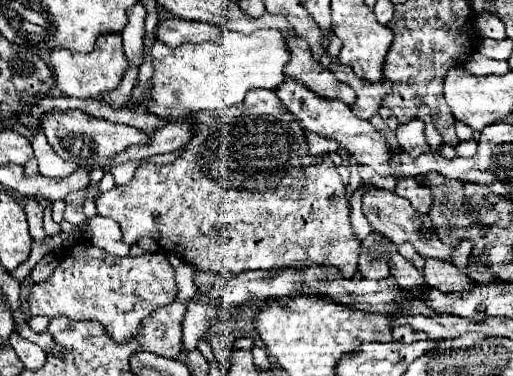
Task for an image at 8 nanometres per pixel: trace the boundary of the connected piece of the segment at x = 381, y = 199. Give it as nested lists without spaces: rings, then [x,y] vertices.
[[[361,182],[361,188],[367,188],[369,192],[363,194],[363,214],[369,220],[371,228],[389,236],[391,242],[395,242],[397,246],[403,242],[411,242],[415,246],[415,250],[423,256],[423,258],[437,258],[437,260],[445,260],[451,262],[453,260],[453,252],[455,246],[447,246],[439,240],[439,236],[435,236],[435,228],[431,226],[431,220],[427,214],[417,212],[409,200],[395,196],[389,190],[379,190],[367,182]]]

